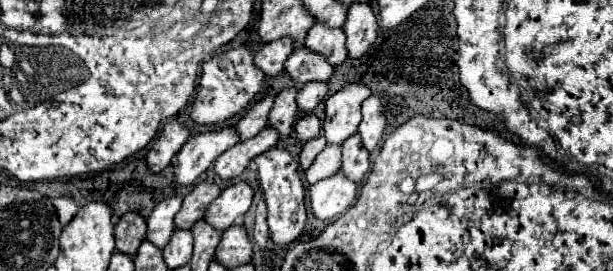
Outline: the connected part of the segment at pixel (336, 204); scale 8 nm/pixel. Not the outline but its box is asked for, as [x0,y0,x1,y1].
[309,172,357,220]

